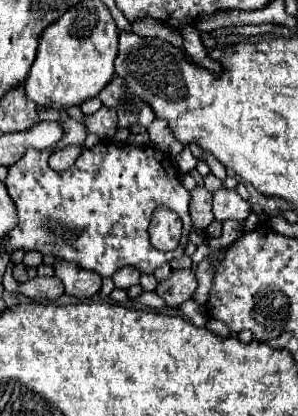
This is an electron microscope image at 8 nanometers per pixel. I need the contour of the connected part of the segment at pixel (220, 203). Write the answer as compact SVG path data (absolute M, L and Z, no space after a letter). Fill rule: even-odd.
M220 187L220 191L214 193L212 211L214 211L214 217L222 223L228 221L228 219L234 219L234 221L242 223L250 215L250 205L234 189Z

